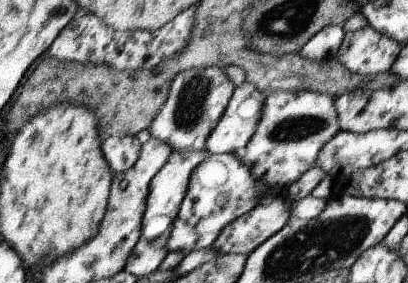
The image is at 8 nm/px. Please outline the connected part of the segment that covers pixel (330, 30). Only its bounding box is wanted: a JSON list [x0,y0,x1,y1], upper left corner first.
[301,26,345,61]

